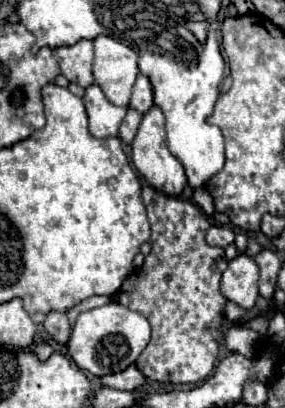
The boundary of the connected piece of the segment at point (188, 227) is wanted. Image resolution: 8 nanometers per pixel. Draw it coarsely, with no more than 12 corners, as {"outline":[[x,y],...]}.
{"outline":[[149,186],[151,254],[113,300],[143,314],[137,368],[213,372],[223,248],[197,204]]}

